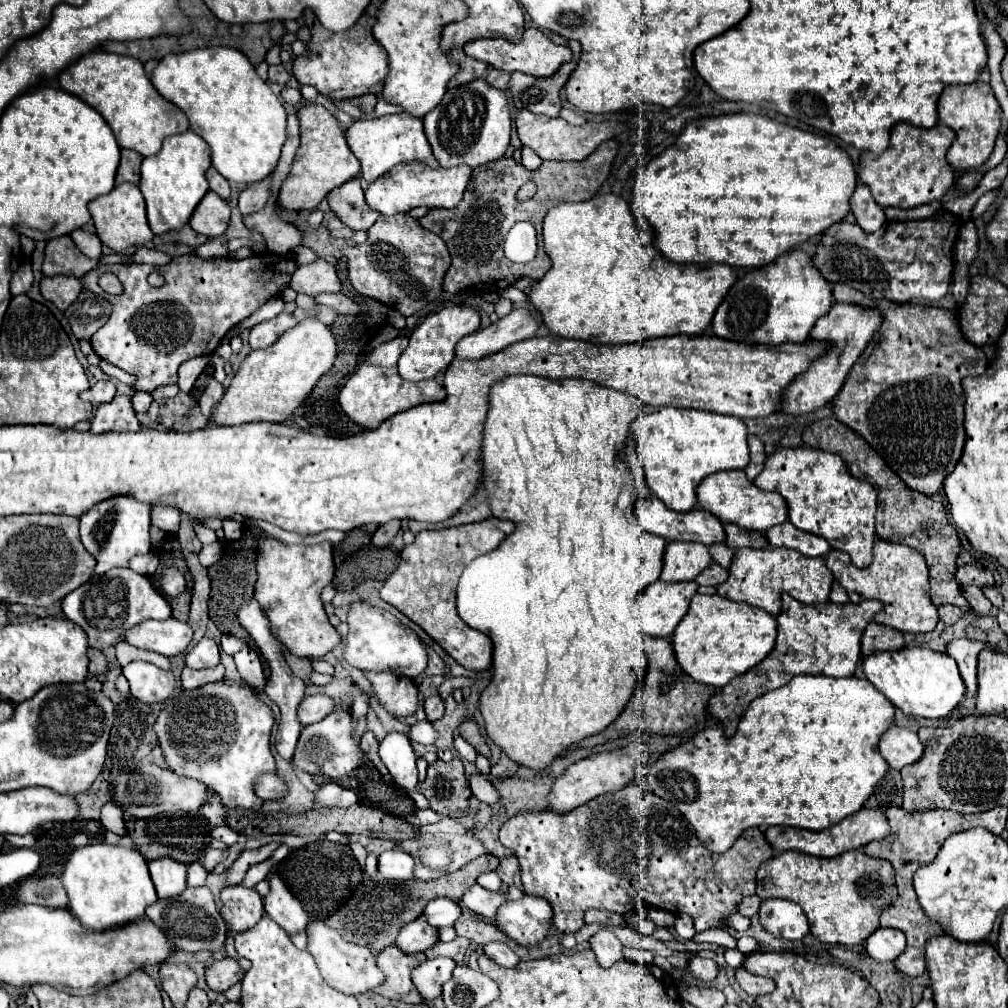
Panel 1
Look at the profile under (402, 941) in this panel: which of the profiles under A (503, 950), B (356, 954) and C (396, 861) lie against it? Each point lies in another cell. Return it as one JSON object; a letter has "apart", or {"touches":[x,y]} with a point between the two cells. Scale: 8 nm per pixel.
{"A":"apart","B":"apart","C":"apart"}

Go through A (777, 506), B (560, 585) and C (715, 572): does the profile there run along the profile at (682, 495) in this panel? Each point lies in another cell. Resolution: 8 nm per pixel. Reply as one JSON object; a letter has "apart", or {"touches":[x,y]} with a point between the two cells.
{"A":{"touches":[707,477]},"B":{"touches":[640,456]},"C":"apart"}

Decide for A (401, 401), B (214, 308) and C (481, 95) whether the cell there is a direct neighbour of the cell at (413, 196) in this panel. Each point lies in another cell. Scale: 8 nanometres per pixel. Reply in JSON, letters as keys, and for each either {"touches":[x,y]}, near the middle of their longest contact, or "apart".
{"A":"apart","B":"apart","C":{"touches":[457,165]}}

